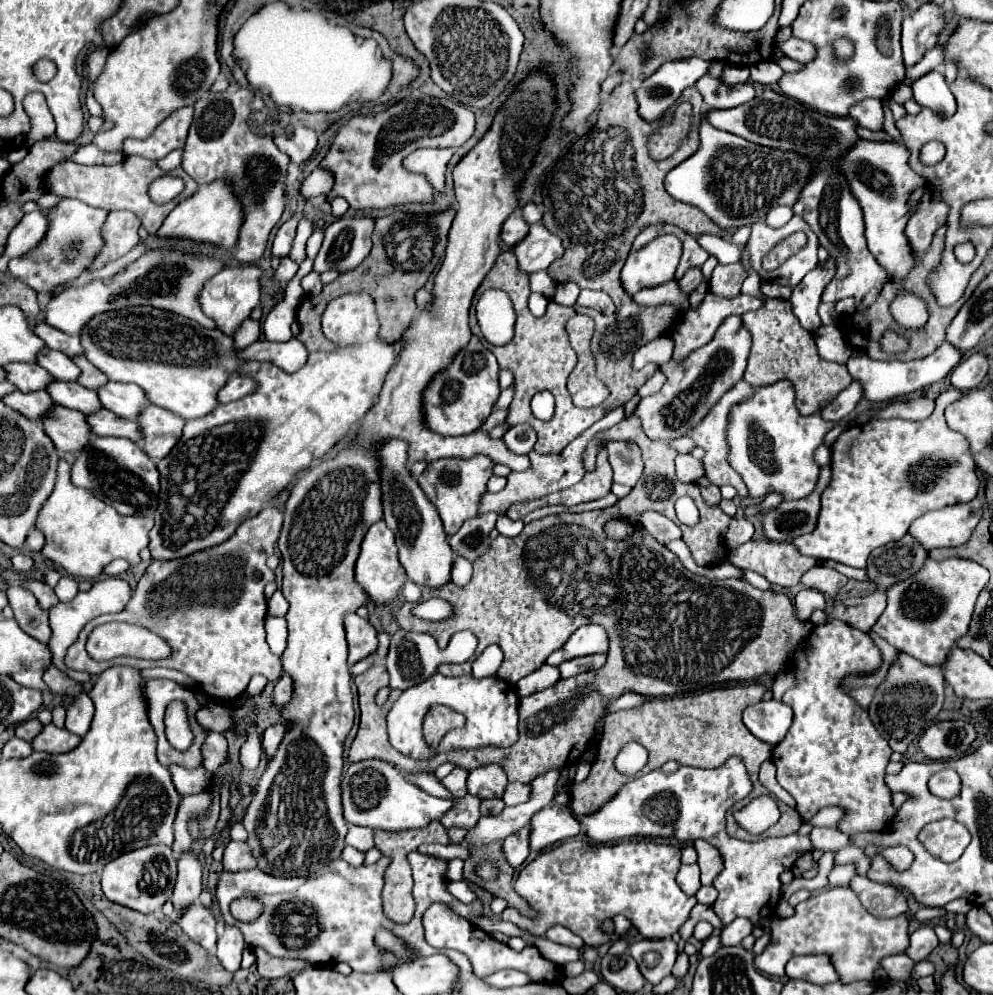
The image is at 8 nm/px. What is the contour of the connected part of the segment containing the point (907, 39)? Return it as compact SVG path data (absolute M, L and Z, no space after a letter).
M924 1L910 17L902 21L902 53L904 65L918 63L924 53L940 43L940 35L948 21L958 19L954 11L944 5Z

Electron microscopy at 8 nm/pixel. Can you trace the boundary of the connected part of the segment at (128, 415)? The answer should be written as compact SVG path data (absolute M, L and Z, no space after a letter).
M108 381L106 387L100 387L98 395L100 395L100 403L104 403L104 409L124 419L136 419L140 411L148 405L144 391L134 383Z

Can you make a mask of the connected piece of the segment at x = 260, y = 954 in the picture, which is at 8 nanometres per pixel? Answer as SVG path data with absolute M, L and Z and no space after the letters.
M262 947L254 949L256 955L256 965L258 965L258 973L266 979L280 979L284 975L290 975L292 971L298 973L302 969L312 967L312 963L308 961L300 961L300 959L280 959L280 957L272 957L268 955Z

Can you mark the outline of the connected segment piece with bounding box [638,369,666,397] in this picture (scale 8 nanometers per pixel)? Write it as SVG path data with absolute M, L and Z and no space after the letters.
M658 369L658 371L656 371L656 373L654 373L654 375L652 375L652 377L650 377L642 387L640 387L640 389L638 389L638 395L640 395L640 397L654 395L656 391L660 391L660 389L662 389L662 385L664 385L664 383L666 383L666 375Z

